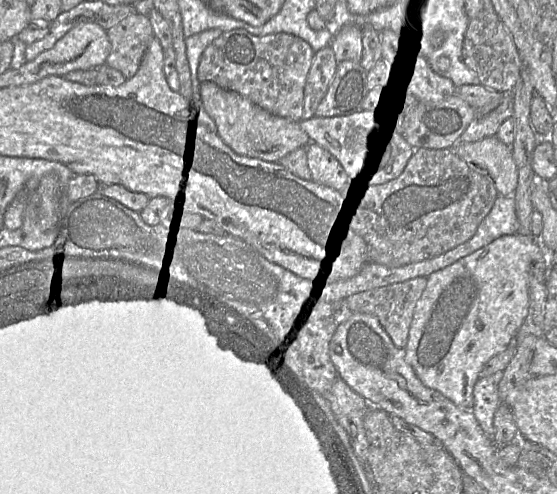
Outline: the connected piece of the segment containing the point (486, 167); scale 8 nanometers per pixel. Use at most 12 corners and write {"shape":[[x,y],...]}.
{"shape":[[495,136],[458,142],[454,152],[488,174],[501,196],[513,196],[512,149]]}

